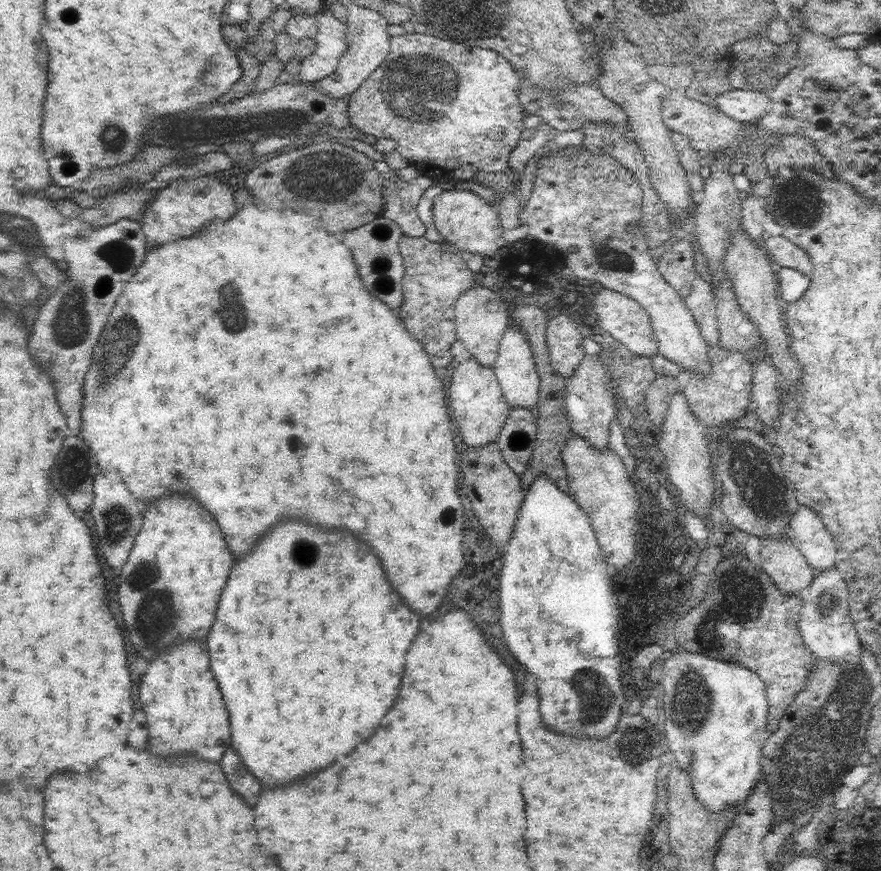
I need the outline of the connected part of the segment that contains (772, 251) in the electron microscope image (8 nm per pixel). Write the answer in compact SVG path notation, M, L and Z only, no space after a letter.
M767 235L761 244L775 267L786 266L809 275L814 271L809 254L784 235Z

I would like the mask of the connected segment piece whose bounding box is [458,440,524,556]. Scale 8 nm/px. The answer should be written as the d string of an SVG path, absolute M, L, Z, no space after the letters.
M497 441L480 448L468 448L458 456L458 465L464 472L464 482L460 484L467 505L473 509L482 528L490 536L494 546L506 554L506 547L512 536L516 519L522 502L523 489L519 475L516 474L502 458Z

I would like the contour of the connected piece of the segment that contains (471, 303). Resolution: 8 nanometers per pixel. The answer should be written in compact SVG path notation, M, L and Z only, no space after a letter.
M476 279L473 286L466 290L458 297L455 304L455 329L456 338L464 344L466 350L482 366L493 367L498 356L498 347L510 324L509 312L507 305L494 294L494 290L488 290Z

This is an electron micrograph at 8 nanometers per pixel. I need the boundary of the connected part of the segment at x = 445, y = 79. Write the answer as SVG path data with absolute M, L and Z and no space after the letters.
M425 32L423 34L413 33L404 34L404 36L392 37L390 42L390 52L388 57L375 70L375 72L354 92L349 98L347 114L349 122L356 128L364 132L364 134L373 134L379 138L390 138L396 142L396 152L400 156L406 158L408 165L416 167L416 170L422 175L432 176L435 179L454 179L458 180L476 180L477 172L507 172L509 166L509 158L512 150L516 148L520 140L524 125L525 108L521 105L519 99L520 77L515 68L504 59L496 51L467 45L466 43L456 43L448 41L432 34Z

